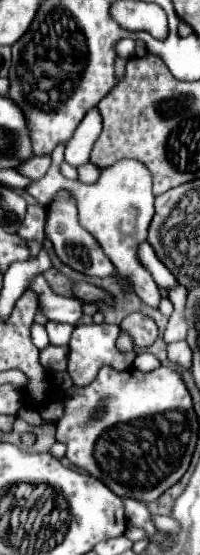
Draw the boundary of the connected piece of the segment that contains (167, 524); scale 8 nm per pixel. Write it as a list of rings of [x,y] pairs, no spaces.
[[[156,515],[152,517],[152,520],[160,531],[170,532],[172,534],[178,534],[180,532],[180,525],[168,516]]]

